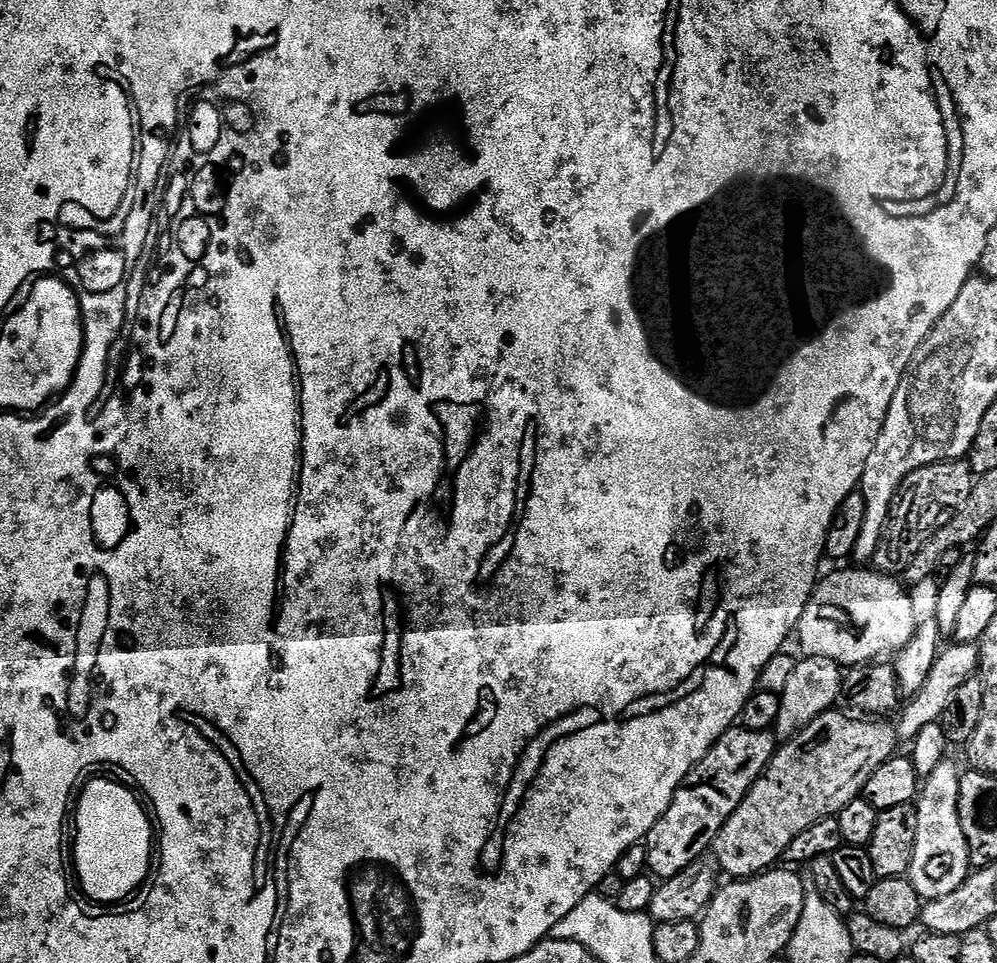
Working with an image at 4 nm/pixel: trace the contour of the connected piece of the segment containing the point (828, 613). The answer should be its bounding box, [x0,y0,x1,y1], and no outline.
[798,567,917,666]

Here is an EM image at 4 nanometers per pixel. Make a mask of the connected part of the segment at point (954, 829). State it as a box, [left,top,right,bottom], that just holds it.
[906,758,970,902]

